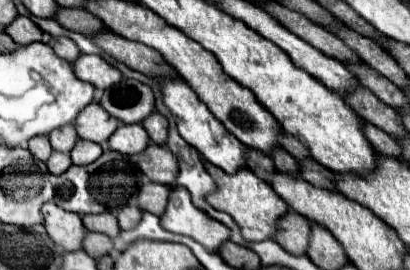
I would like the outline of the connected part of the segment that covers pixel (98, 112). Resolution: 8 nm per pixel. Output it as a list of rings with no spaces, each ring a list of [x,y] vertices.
[[[91,103],[87,111],[79,113],[79,119],[75,119],[75,129],[81,139],[105,145],[111,133],[121,125],[119,119],[111,117],[105,109],[101,109],[99,103]]]

